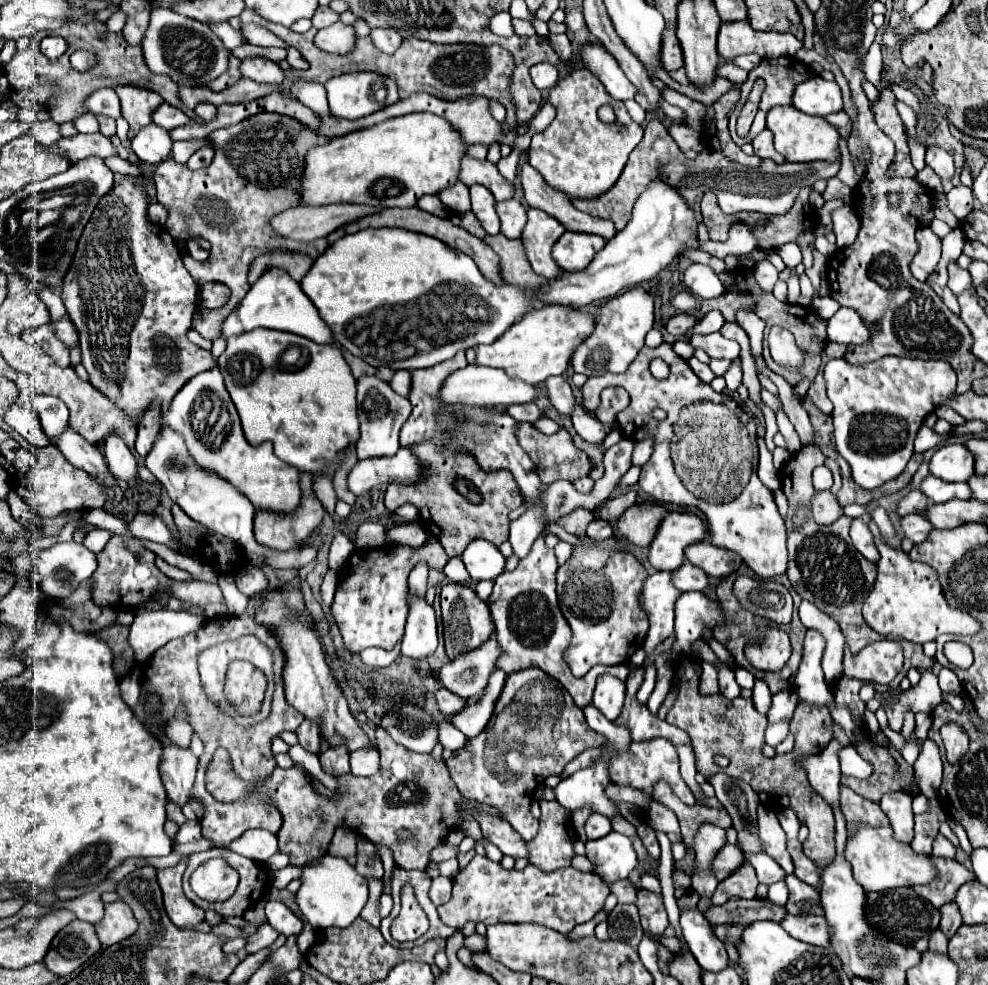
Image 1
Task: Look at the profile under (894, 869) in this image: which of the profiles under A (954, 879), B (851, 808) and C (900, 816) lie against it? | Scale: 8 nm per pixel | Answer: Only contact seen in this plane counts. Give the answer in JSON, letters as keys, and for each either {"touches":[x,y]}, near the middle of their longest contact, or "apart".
{"A":{"touches":[934,878]},"B":{"touches":[869,826]},"C":{"touches":[895,837]}}

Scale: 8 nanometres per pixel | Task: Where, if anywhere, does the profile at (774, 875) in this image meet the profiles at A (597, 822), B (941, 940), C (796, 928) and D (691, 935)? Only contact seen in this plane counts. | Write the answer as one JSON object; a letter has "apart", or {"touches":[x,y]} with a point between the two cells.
{"A":"apart","B":"apart","C":"apart","D":"apart"}

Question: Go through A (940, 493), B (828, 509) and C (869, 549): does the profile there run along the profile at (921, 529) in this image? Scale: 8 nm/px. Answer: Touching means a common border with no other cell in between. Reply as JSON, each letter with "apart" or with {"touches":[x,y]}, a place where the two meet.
{"A":"apart","B":"apart","C":"apart"}

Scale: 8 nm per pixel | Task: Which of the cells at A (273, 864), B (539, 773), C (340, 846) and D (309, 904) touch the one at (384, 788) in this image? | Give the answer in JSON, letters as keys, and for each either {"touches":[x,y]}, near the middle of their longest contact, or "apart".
{"A":{"touches":[287,854]},"B":{"touches":[453,781]},"C":{"touches":[334,832]},"D":{"touches":[314,859]}}

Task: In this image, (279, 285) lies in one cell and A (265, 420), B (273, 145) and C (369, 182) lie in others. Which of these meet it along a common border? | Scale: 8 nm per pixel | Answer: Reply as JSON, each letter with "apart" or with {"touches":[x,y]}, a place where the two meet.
{"A":{"touches":[281,330]},"B":{"touches":[233,310]},"C":"apart"}

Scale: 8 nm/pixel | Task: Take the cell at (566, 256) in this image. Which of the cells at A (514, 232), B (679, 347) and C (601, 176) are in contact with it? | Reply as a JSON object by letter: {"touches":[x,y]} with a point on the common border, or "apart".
{"A":"apart","B":"apart","C":"apart"}

